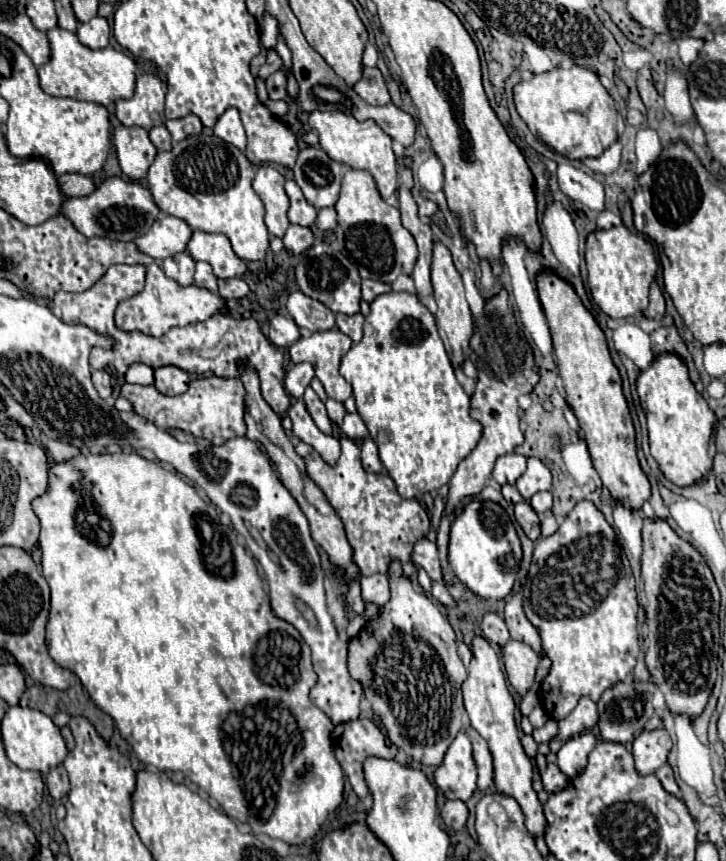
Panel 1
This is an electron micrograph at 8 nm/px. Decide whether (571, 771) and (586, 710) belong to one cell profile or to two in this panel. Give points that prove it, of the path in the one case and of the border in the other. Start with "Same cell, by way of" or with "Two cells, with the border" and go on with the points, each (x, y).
Two cells, with the border (556, 753), (574, 736), (590, 731)

